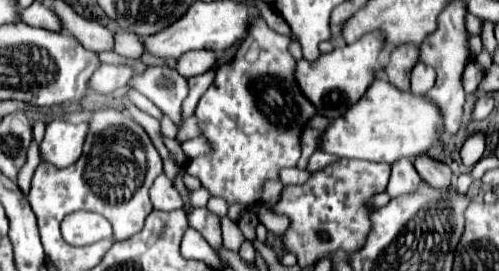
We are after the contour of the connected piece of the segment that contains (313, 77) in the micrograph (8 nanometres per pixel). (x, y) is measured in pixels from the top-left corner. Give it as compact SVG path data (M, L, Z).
M371 32L349 46L337 46L333 52L321 54L315 62L299 60L295 68L295 80L299 82L303 94L307 94L309 102L317 108L317 112L321 112L325 118L335 120L343 116L347 108L367 92L367 88L375 80L375 72L383 68L379 64L379 52L385 48L383 44L383 36Z

